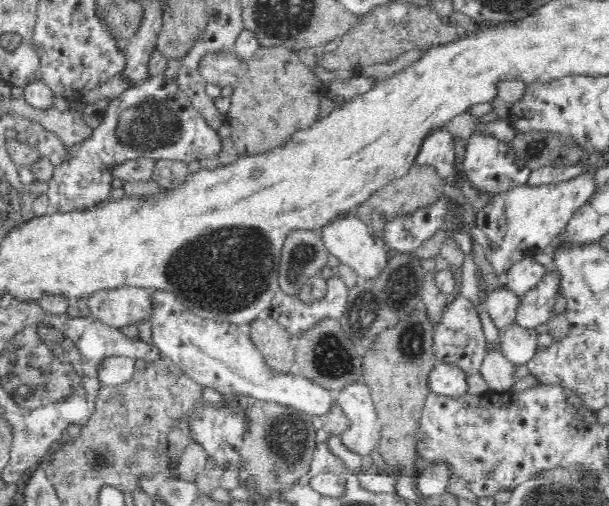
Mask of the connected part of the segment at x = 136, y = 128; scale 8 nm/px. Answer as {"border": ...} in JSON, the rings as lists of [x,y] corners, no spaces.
{"border":[[[164,74],[149,76],[148,79],[133,88],[123,91],[109,102],[104,116],[91,137],[85,143],[79,143],[69,148],[71,153],[63,165],[55,167],[51,179],[48,181],[48,198],[50,211],[67,212],[83,211],[95,207],[96,203],[110,199],[113,189],[113,177],[108,173],[111,164],[123,163],[137,158],[151,158],[160,160],[167,158],[175,162],[204,161],[215,159],[223,149],[223,137],[207,123],[207,120],[194,108],[187,95],[176,88],[175,79],[168,79]]]}

